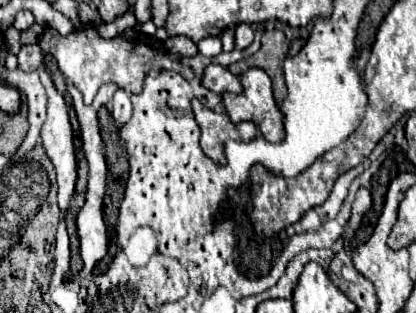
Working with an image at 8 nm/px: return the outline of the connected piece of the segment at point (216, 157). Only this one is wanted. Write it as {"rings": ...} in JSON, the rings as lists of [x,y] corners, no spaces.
{"rings":[[[192,100],[196,122],[202,130],[200,146],[208,158],[212,158],[216,164],[226,164],[224,158],[224,142],[226,140],[240,140],[240,134],[236,126],[230,122],[228,114],[218,114],[208,108],[204,108],[198,100]]]}

